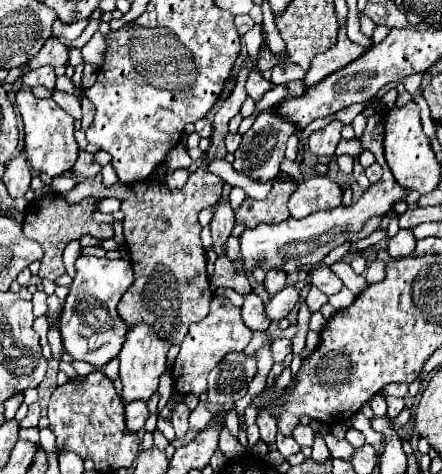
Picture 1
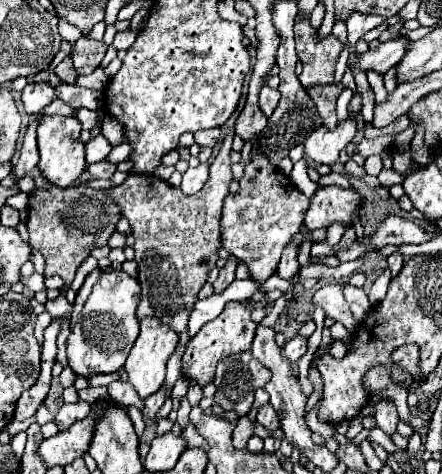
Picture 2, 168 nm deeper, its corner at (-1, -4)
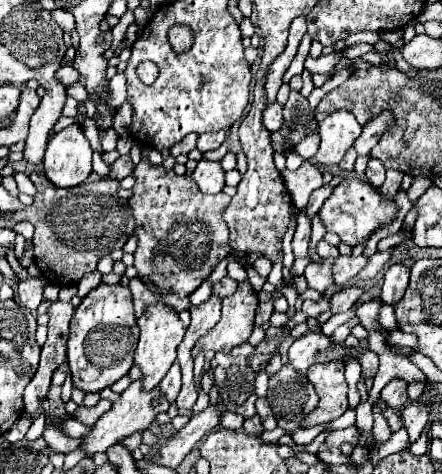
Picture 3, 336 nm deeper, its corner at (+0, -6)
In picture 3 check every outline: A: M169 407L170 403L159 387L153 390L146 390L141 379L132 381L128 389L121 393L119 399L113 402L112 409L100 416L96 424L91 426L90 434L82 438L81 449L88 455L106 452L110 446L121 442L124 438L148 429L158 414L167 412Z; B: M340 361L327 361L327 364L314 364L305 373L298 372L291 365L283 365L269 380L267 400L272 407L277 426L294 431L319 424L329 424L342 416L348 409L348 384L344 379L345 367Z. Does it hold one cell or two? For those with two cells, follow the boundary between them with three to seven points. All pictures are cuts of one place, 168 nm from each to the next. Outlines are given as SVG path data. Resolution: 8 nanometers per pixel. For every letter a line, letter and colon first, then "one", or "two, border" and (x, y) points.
A: one
B: two, border (305, 372), (305, 376), (317, 395), (317, 403), (301, 420), (299, 423), (301, 427)

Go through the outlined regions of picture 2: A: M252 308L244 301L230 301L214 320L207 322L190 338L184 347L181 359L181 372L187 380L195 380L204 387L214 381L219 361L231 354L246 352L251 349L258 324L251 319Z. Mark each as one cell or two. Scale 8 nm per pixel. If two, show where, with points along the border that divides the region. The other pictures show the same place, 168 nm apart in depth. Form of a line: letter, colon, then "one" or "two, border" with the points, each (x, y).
A: one

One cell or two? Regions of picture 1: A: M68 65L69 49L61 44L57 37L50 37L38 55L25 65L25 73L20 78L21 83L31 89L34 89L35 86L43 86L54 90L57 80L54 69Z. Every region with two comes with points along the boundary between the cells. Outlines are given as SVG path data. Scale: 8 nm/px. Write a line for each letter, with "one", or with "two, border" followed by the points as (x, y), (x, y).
A: two, border (54, 68), (50, 65), (44, 65), (25, 70)

